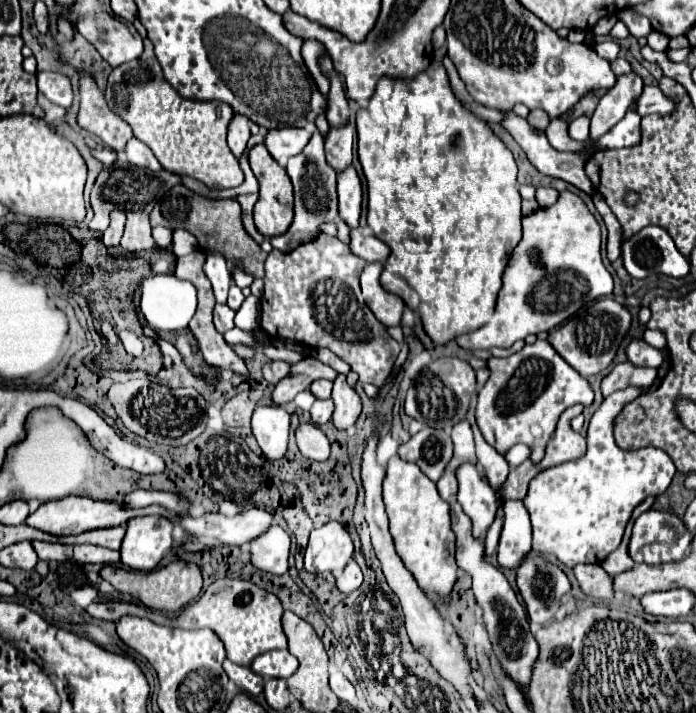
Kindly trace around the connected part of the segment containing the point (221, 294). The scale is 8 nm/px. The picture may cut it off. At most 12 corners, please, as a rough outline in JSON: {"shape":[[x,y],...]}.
{"shape":[[210,254],[204,274],[216,303],[226,304],[232,278],[224,254]]}

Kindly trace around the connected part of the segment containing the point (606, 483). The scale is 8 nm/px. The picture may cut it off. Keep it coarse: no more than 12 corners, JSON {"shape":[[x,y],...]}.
{"shape":[[604,398],[588,452],[524,498],[532,550],[574,568],[616,550],[632,510],[676,474],[660,448],[620,452]]}

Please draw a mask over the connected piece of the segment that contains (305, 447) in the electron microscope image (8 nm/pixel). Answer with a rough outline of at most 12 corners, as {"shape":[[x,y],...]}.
{"shape":[[314,424],[296,428],[300,452],[316,462],[330,456],[330,442]]}

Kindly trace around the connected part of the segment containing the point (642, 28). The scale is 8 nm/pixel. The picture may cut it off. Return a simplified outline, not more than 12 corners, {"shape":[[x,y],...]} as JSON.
{"shape":[[630,6],[616,14],[636,38],[652,32],[648,18]]}

